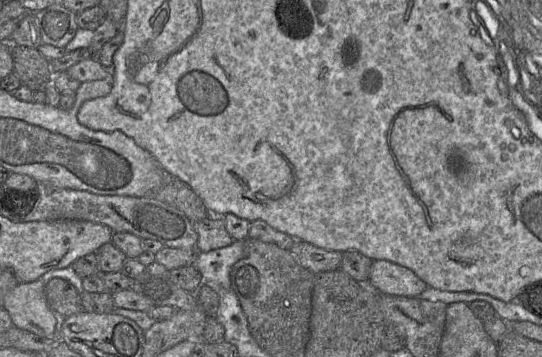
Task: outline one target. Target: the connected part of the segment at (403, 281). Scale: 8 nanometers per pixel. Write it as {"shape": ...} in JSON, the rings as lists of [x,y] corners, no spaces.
{"shape":[[[374,260],[369,282],[383,294],[418,298],[428,287],[412,270],[388,260]]]}

